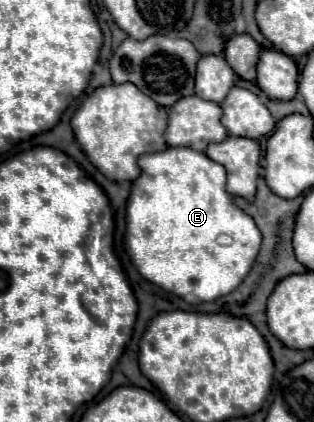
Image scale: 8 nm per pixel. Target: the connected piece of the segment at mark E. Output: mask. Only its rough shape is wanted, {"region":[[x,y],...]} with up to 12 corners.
{"region":[[192,148],[138,158],[126,252],[190,304],[230,294],[262,236]]}

